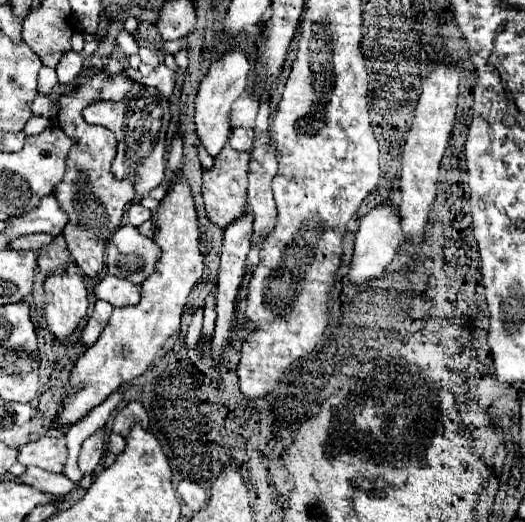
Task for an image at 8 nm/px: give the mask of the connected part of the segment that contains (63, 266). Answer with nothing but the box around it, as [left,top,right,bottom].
[38,235,68,275]

